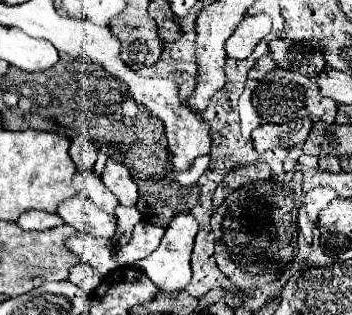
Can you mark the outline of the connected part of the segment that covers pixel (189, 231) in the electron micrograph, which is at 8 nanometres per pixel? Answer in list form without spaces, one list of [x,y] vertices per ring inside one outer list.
[[[189,213],[177,215],[169,223],[169,229],[163,235],[161,245],[149,257],[137,261],[135,267],[141,269],[161,291],[165,291],[165,293],[179,293],[179,291],[183,291],[189,285],[189,281],[191,281],[191,251],[193,251],[193,241],[195,241],[197,231],[199,231],[197,221]]]

